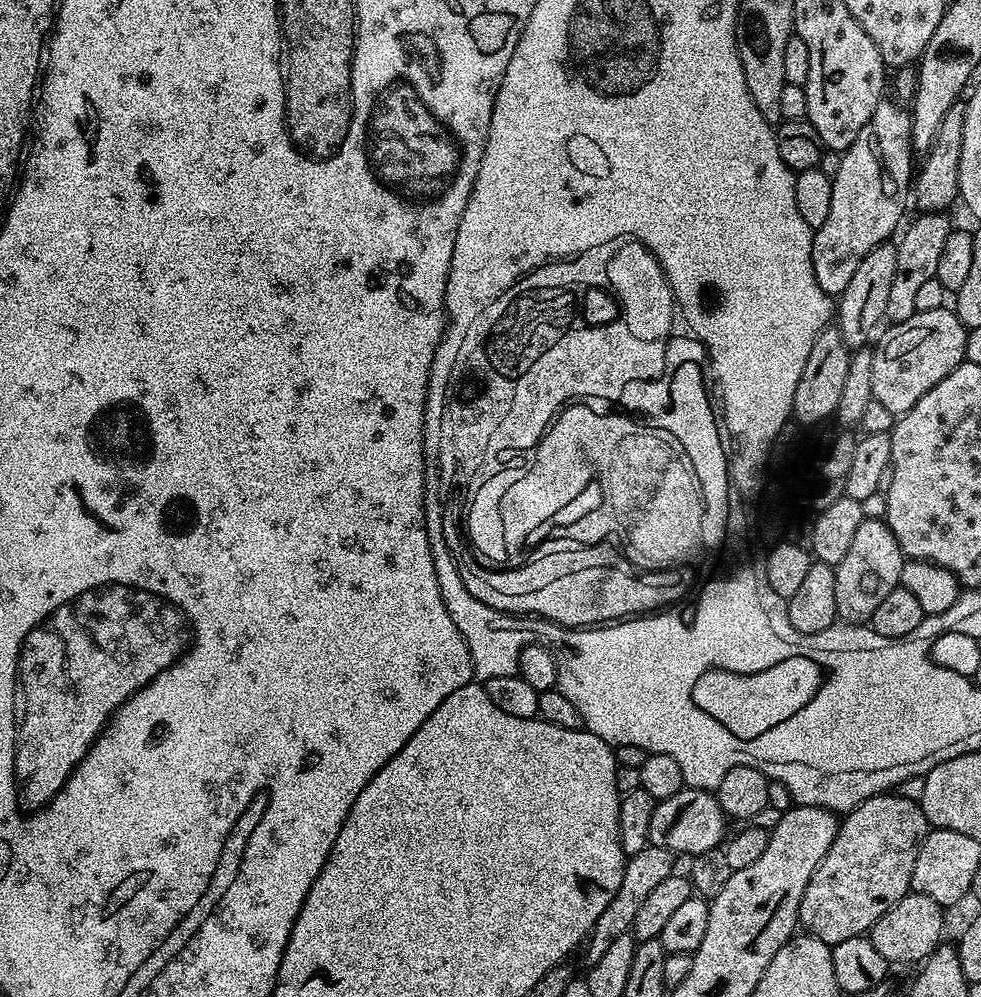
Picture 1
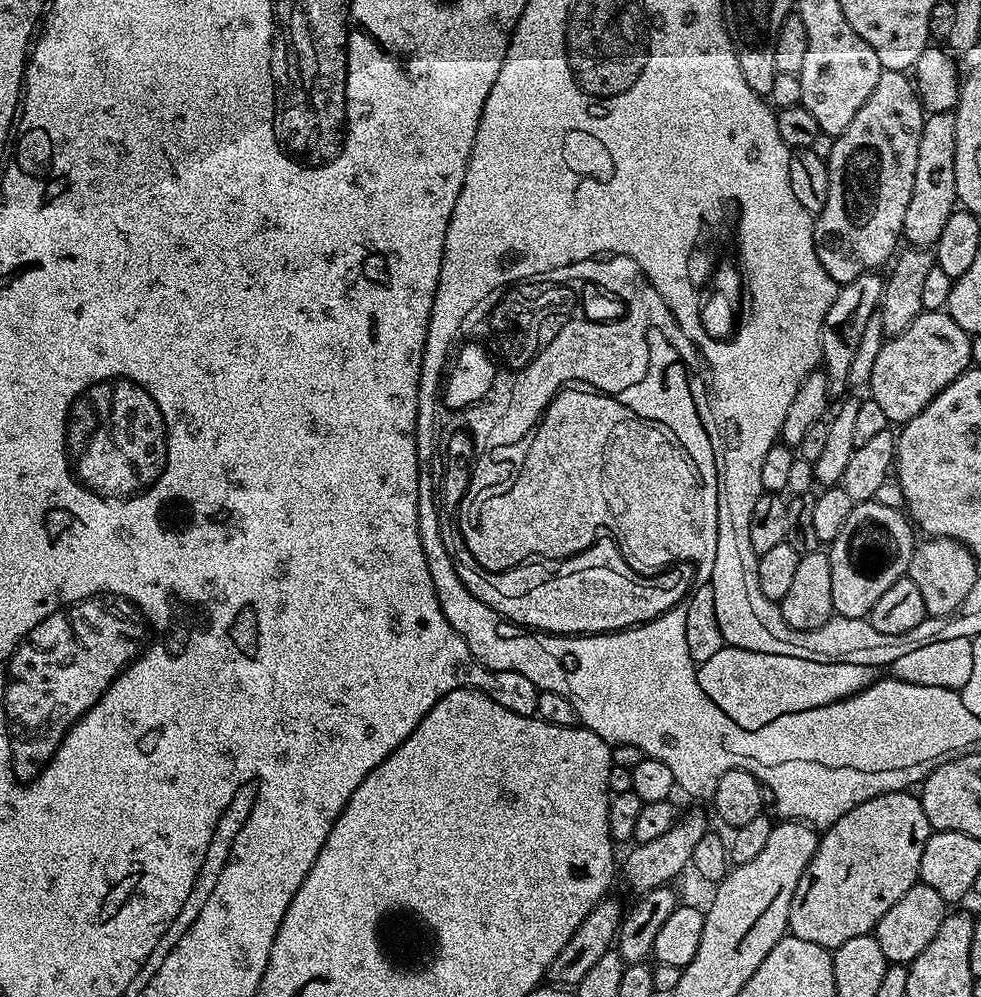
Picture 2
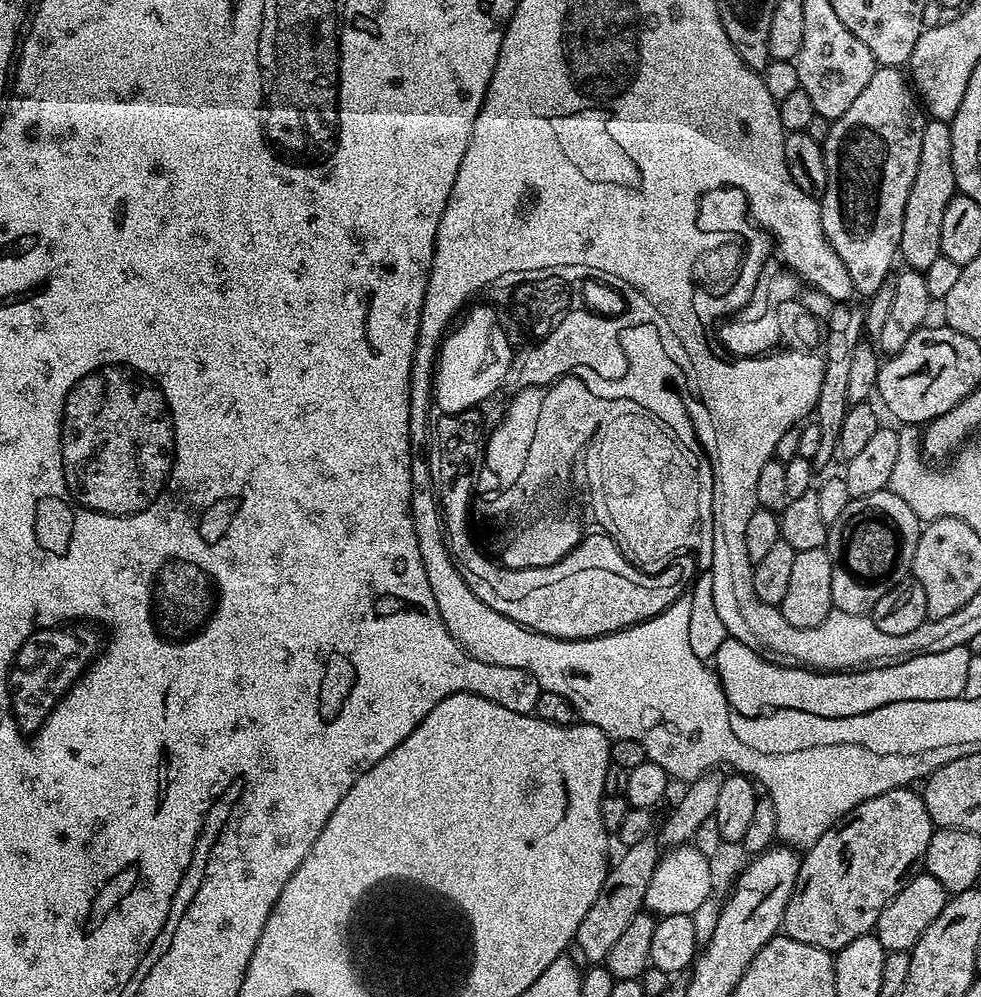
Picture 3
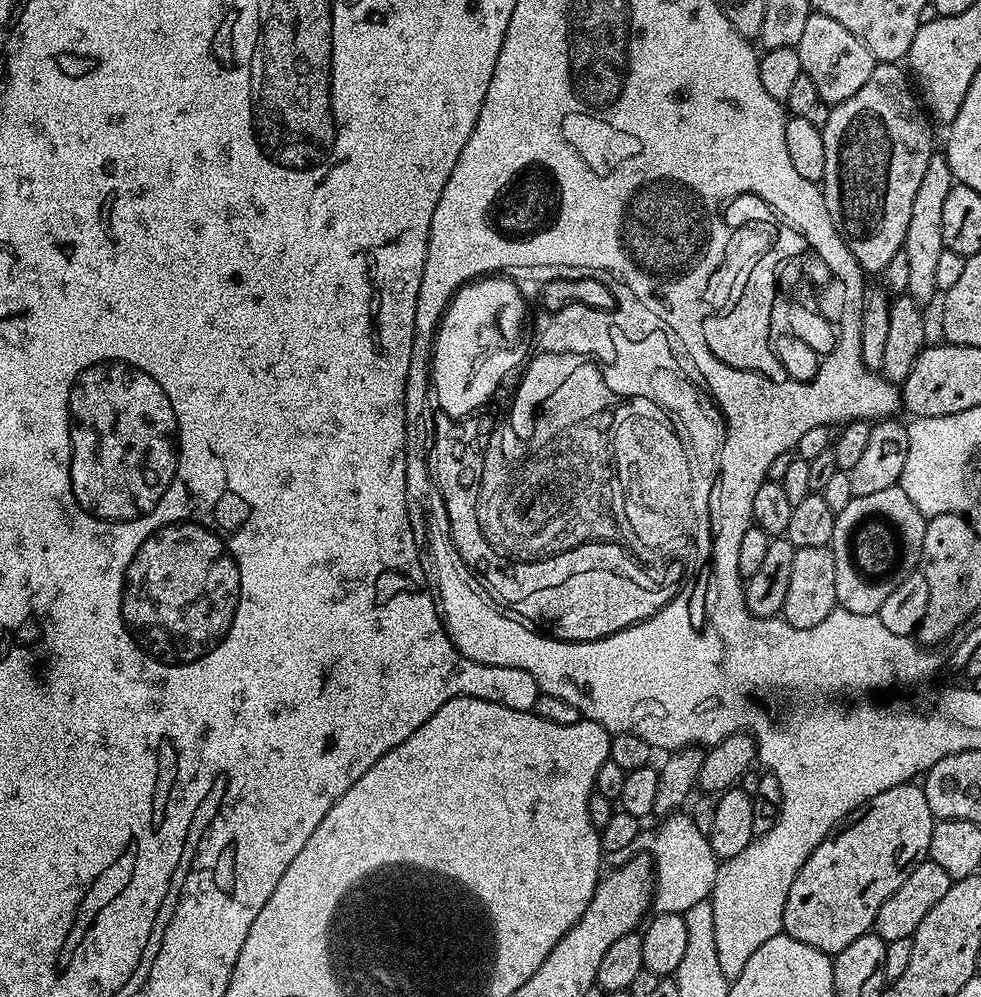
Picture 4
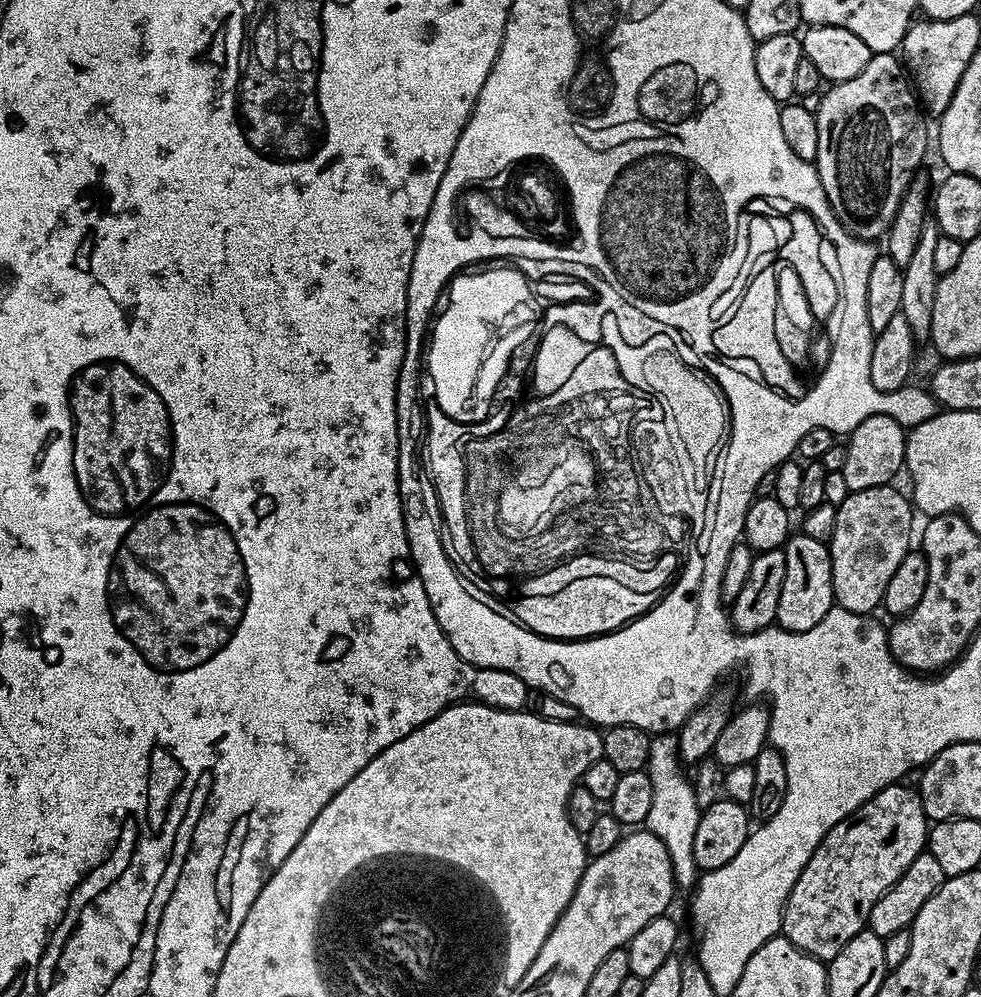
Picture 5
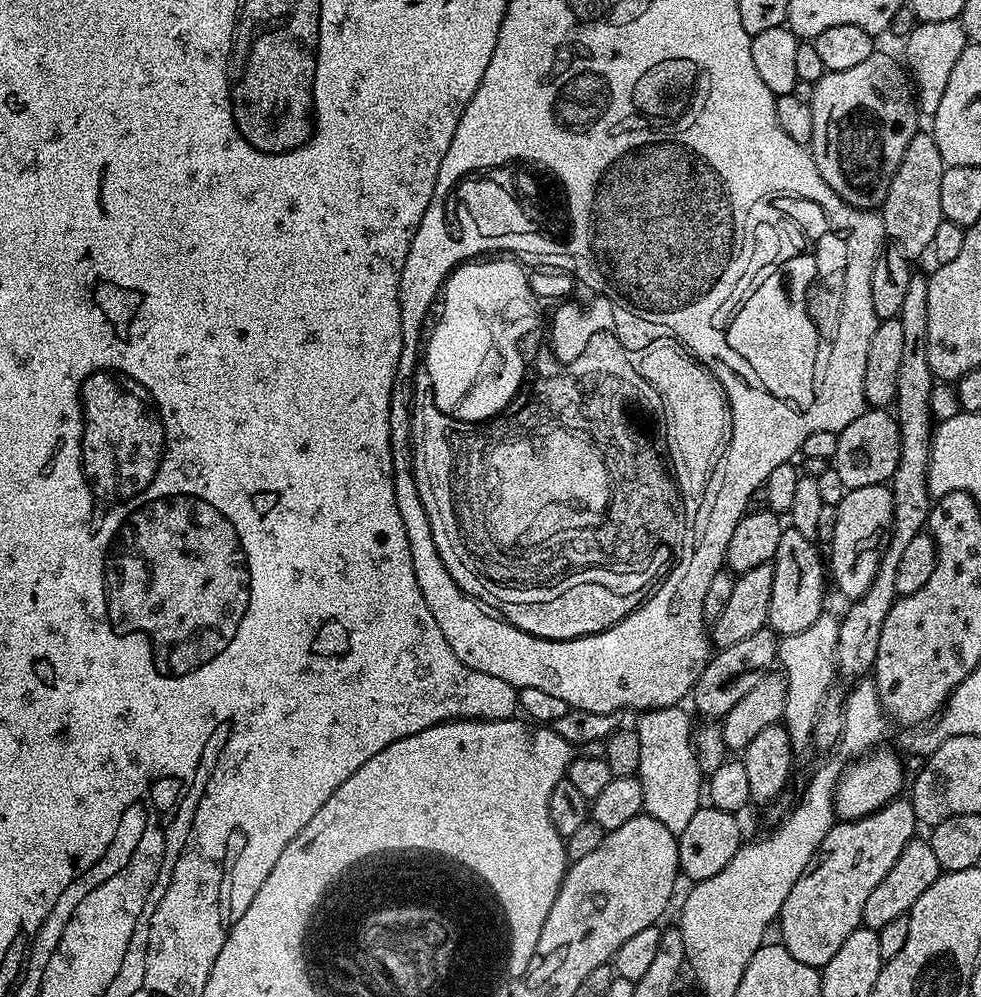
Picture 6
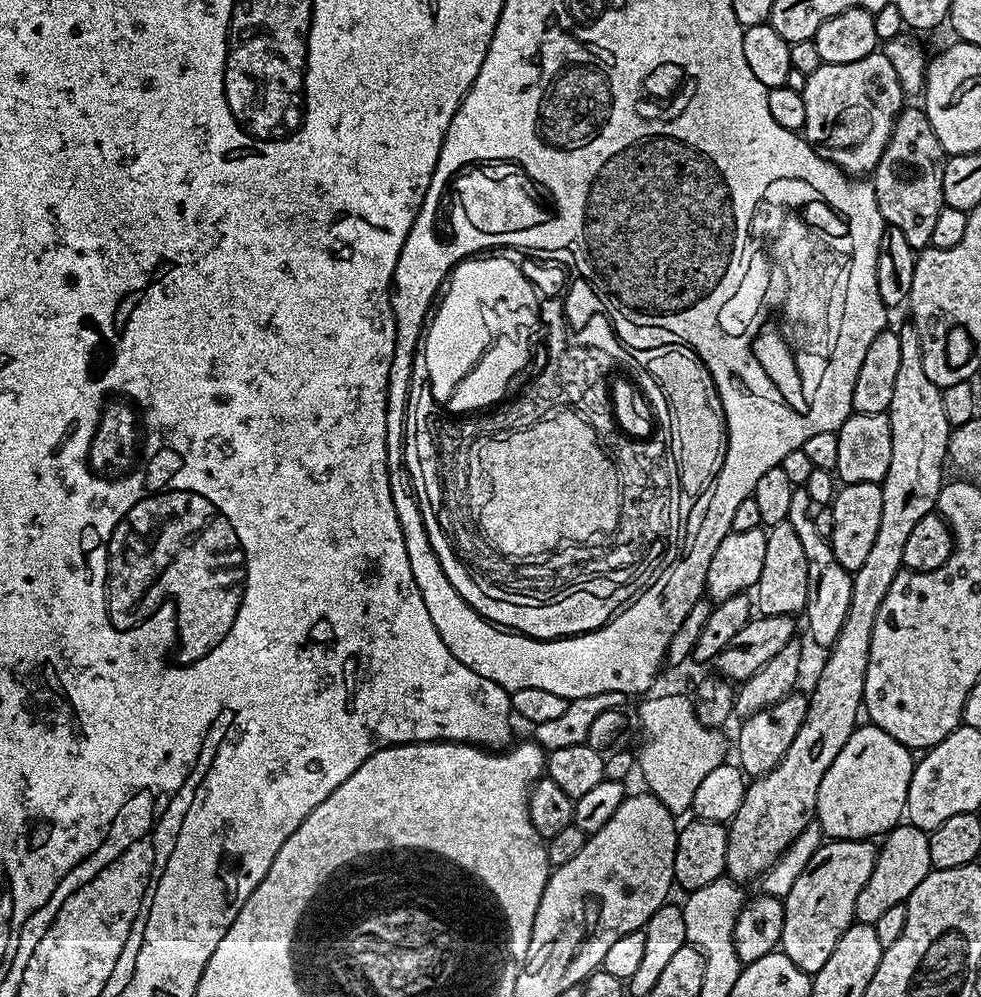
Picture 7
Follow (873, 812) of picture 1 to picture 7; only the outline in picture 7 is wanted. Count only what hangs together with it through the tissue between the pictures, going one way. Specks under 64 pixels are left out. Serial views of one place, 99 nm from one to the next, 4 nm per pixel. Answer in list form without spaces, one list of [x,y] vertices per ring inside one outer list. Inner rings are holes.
[[[828,840],[821,843],[814,858],[806,862],[806,870],[790,886],[788,893],[782,897],[784,905],[784,921],[782,922],[782,938],[779,951],[794,962],[803,972],[815,974],[822,970],[822,965],[834,954],[834,946],[838,946],[838,938],[846,934],[846,930],[856,920],[856,903],[862,886],[870,879],[870,870],[874,870],[874,862],[878,848],[872,840]]]

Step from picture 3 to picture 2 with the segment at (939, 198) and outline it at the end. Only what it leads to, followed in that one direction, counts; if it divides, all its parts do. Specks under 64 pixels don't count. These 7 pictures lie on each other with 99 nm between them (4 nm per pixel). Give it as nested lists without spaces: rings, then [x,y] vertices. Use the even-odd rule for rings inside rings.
[[[930,112],[924,117],[922,138],[918,138],[918,166],[914,166],[914,190],[910,194],[910,206],[906,206],[903,239],[911,247],[931,249],[938,242],[942,230],[952,212],[957,211],[956,179],[954,178],[954,158],[956,157],[956,113]]]

